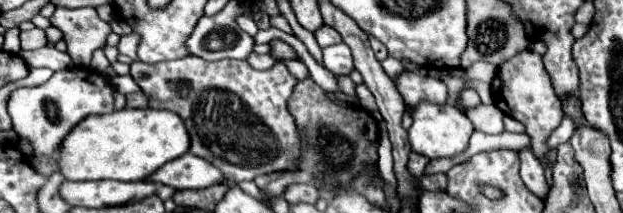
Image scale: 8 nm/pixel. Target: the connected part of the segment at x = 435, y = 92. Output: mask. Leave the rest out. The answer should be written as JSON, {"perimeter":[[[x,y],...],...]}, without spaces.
{"perimeter":[[[401,71],[393,83],[407,105],[417,105],[419,101],[431,101],[437,105],[446,103],[447,87],[441,79],[413,71]]]}

